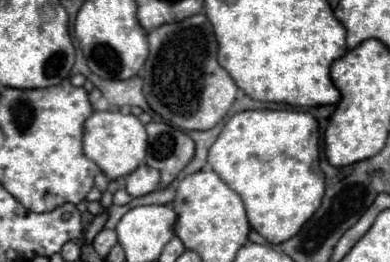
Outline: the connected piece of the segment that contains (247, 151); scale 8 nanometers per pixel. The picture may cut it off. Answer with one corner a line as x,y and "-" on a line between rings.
259,109
233,115
209,151
209,165
241,195
251,227
269,243
283,243
297,235
323,199
319,125
307,111

